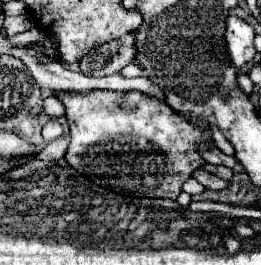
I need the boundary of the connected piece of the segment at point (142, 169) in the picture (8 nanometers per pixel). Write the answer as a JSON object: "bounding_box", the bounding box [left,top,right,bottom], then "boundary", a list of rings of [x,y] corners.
{"bounding_box":[60,90,204,200],"boundary":[[[92,90],[64,92],[60,100],[66,106],[66,118],[70,126],[70,146],[66,150],[66,162],[102,188],[138,198],[176,200],[176,196],[182,192],[184,180],[188,180],[190,174],[204,164],[196,148],[196,144],[202,140],[200,130],[194,128],[184,116],[180,116],[168,104],[156,98],[144,96],[140,92]]]}

